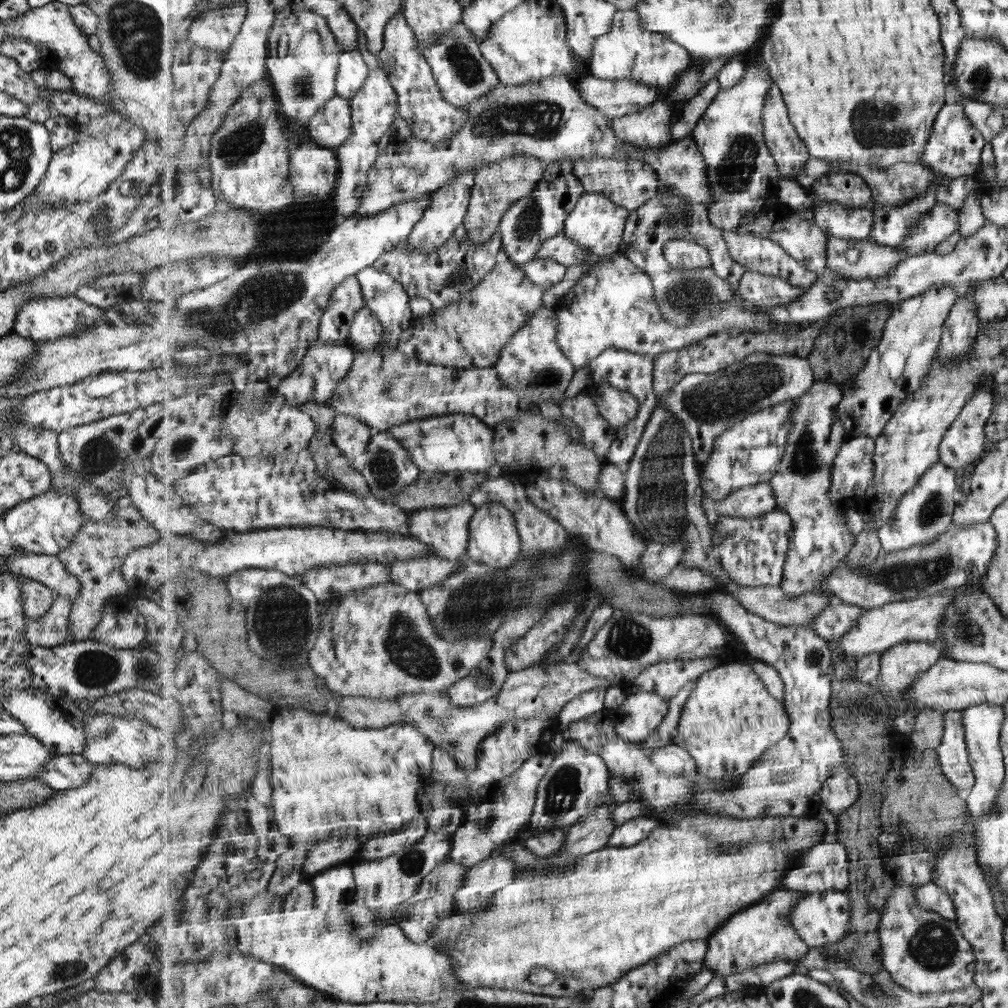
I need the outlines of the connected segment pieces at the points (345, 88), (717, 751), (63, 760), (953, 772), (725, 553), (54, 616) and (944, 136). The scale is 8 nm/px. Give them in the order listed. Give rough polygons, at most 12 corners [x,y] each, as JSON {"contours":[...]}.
{"contours":[[[358,50],[342,53],[336,93],[352,102],[371,69]],[[753,659],[698,678],[671,743],[719,785],[787,736]],[[53,755],[36,778],[56,792],[83,787],[93,764]],[[947,711],[936,749],[945,777],[960,796],[976,784],[964,711]],[[789,513],[714,518],[741,586],[781,586]],[[53,594],[45,616],[27,618],[30,646],[51,648],[71,641],[73,601]],[[961,103],[935,121],[921,163],[950,179],[976,175],[988,143]]]}

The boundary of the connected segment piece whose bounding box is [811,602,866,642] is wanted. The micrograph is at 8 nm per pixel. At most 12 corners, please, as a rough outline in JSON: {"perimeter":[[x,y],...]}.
{"perimeter":[[831,604],[812,622],[817,634],[835,641],[854,628],[865,607]]}

